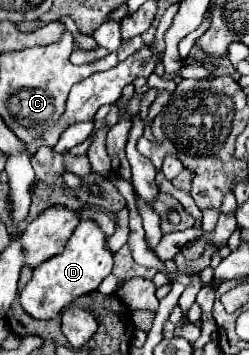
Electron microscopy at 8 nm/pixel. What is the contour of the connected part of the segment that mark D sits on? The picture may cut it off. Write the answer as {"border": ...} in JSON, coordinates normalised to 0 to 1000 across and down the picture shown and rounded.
{"border":[[[325,623],[277,668],[261,707],[133,758],[124,792],[76,820],[76,854],[133,899],[213,899],[285,848],[382,820],[446,758],[454,713],[422,701],[422,656],[373,623]]]}

